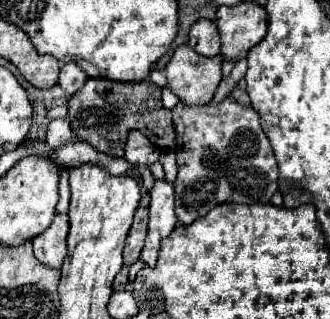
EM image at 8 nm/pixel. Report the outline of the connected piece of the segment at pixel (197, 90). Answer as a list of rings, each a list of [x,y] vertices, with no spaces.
[[[188,44],[180,46],[166,66],[168,88],[184,104],[210,104],[222,80],[222,58],[196,54]]]

